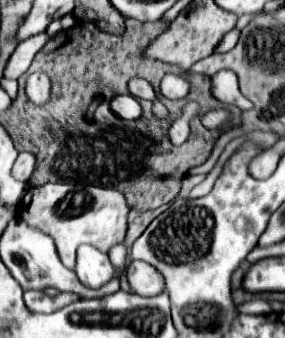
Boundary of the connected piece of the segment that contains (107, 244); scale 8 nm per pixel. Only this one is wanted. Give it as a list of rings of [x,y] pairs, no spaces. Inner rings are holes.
[[[45,183],[41,187],[29,187],[21,203],[21,217],[31,227],[53,237],[63,265],[73,269],[75,251],[79,245],[89,243],[107,253],[115,243],[121,243],[125,239],[129,205],[125,195],[115,189],[79,183]]]

